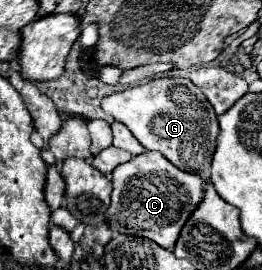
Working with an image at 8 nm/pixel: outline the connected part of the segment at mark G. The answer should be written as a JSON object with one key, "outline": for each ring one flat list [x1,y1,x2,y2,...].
{"outline":[[183,76,157,78,103,98,101,108,117,122,125,124,145,150,161,152,171,164,185,172,195,172,201,178,209,176,219,124,209,100,195,88,195,84,191,84,191,80]]}

